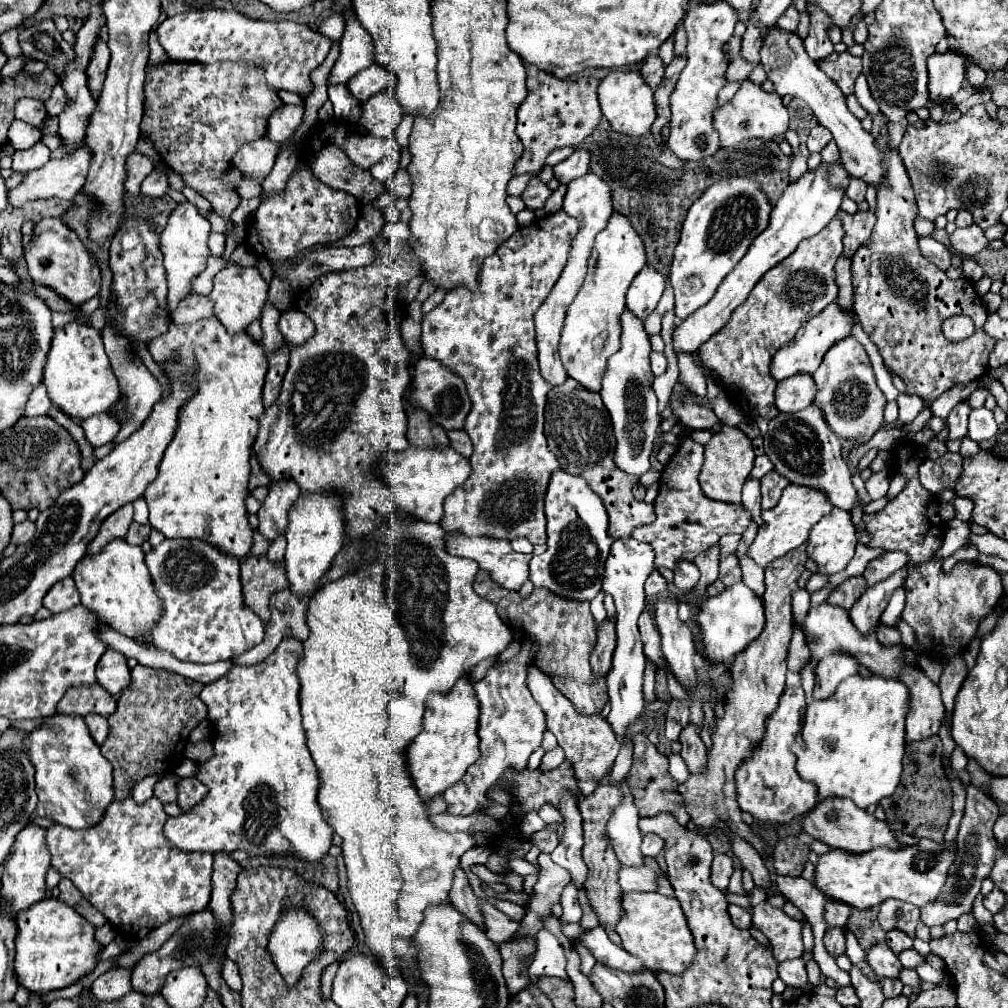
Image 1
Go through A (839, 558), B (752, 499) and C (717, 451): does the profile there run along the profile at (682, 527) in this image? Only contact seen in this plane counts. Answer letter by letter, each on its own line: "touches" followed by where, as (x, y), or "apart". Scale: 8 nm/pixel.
A: apart
B: touches (747, 510)
C: touches (704, 492)

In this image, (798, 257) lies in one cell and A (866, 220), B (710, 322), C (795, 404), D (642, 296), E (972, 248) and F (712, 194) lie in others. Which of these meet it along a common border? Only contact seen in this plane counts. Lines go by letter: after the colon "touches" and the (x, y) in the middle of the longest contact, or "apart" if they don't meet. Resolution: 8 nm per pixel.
A: touches (844, 233)
B: touches (760, 278)
C: touches (773, 398)
D: apart
E: apart
F: apart

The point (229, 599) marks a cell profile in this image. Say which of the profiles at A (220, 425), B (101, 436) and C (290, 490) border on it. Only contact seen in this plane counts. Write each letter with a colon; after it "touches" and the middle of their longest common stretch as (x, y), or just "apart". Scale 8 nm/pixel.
A: touches (205, 542)
B: apart
C: apart

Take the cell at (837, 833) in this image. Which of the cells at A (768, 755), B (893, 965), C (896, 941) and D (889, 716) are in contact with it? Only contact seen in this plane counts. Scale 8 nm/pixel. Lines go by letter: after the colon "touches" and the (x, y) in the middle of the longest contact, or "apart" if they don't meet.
A: touches (811, 809)
B: apart
C: apart
D: touches (846, 799)

